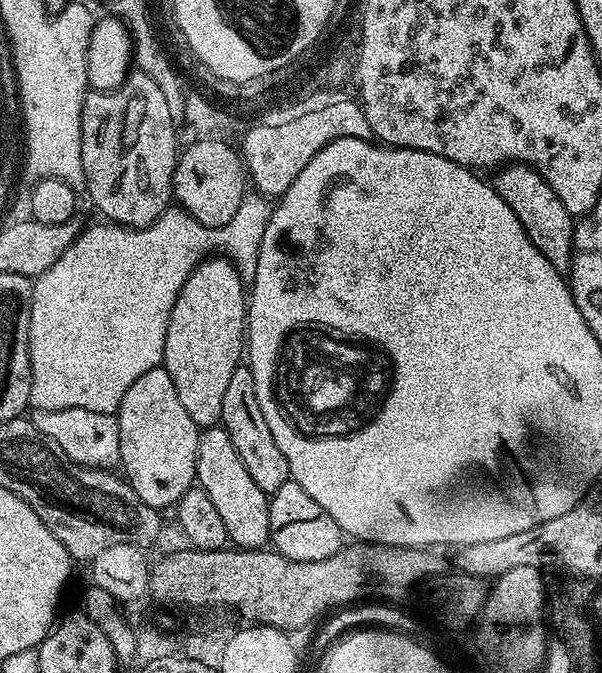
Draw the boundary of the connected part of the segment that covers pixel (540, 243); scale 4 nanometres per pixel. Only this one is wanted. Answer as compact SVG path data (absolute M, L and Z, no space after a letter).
M509 162L495 176L496 193L500 195L502 202L506 202L506 206L510 206L510 210L514 210L514 214L518 214L518 222L522 222L530 242L534 242L534 246L542 250L550 266L557 268L561 274L567 273L572 267L574 217L570 210L566 210L566 206L562 206L562 198L554 194L550 182L546 182L546 178L542 178L542 174L538 174L538 170L534 170L529 164Z

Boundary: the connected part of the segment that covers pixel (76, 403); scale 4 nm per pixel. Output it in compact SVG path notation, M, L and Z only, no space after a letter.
M252 190L245 195L234 218L218 228L202 226L179 206L169 206L161 214L164 236L156 236L156 248L80 248L80 276L48 276L43 272L35 277L32 286L28 353L32 367L30 404L36 410L66 410L81 408L98 414L115 413L130 386L146 370L161 367L166 346L166 326L170 310L197 264L221 250L236 265L240 279L251 282L256 277L258 250L262 234L270 226L273 201Z

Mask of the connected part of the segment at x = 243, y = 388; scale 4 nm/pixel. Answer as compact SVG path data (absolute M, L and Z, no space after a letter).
M246 366L234 370L230 383L226 386L226 394L222 397L222 414L220 424L230 434L230 442L234 442L234 450L238 450L238 458L246 465L246 471L258 490L271 494L282 486L282 482L290 479L290 466L282 450L278 450L278 442L274 442L274 434L270 434L270 426L266 426L266 417L262 414L262 406L258 406L258 393L254 391L254 374Z

